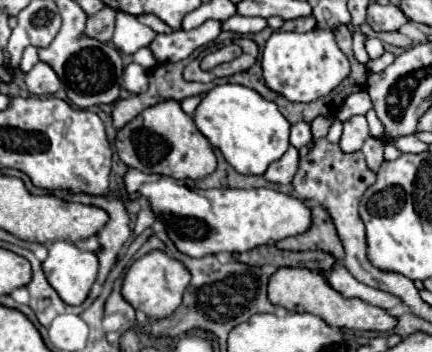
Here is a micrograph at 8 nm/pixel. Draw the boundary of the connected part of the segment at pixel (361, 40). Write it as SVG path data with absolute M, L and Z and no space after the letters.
M354 32L354 34L352 34L352 38L354 38L354 56L356 56L356 60L358 60L358 62L362 62L362 64L366 64L366 62L370 60L370 58L368 58L368 54L366 54L366 36L364 36L362 32Z

